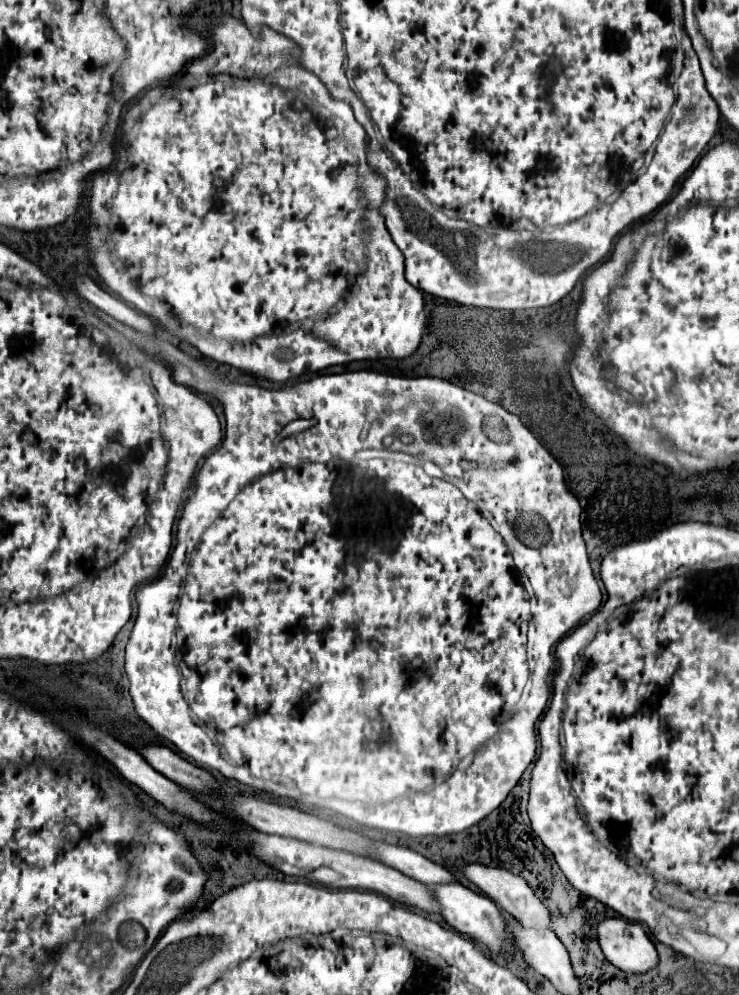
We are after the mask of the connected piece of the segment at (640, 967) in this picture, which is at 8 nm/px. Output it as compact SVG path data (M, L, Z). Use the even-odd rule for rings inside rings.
M606 919L598 925L598 941L606 959L626 973L648 973L658 965L658 953L640 923Z

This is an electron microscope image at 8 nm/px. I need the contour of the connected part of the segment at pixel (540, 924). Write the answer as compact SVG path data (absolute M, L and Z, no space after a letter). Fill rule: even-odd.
M478 863L466 865L462 871L484 895L488 895L496 905L500 905L504 911L508 911L512 917L516 917L524 927L534 927L540 931L554 931L548 907L534 895L534 891L528 887L528 883L522 877L512 875L506 869L494 869L494 867L486 867L486 865L478 865Z

